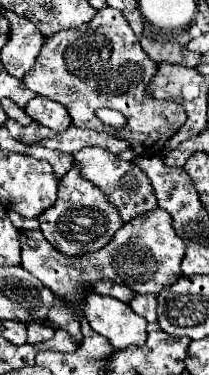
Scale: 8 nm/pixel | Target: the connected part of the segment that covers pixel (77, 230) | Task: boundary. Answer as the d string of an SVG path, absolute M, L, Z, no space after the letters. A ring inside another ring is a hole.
M72 168L62 178L54 206L42 212L38 220L44 238L64 256L82 256L88 252L96 252L104 248L112 240L114 232L124 226L118 210L114 208L114 204L108 202L108 196L100 188L84 180L76 168Z

